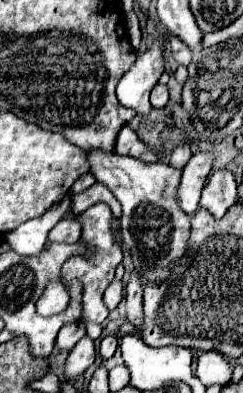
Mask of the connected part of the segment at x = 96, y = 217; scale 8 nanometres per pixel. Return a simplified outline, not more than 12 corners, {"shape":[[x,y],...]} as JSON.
{"shape":[[93,205],[77,216],[89,258],[69,258],[63,280],[83,282],[83,322],[109,316],[103,292],[123,252],[111,232],[111,209]]}

